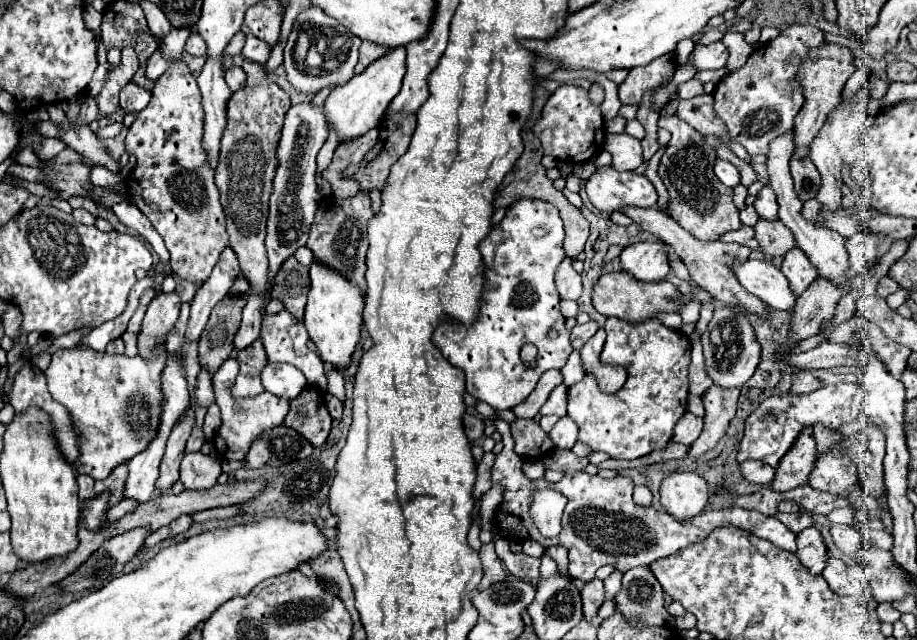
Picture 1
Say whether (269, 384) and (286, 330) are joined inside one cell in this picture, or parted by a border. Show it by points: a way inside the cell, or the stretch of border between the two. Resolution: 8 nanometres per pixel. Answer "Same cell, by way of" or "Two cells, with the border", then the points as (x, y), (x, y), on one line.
Two cells, with the border (268, 362), (280, 362), (296, 366), (305, 375), (308, 385)

